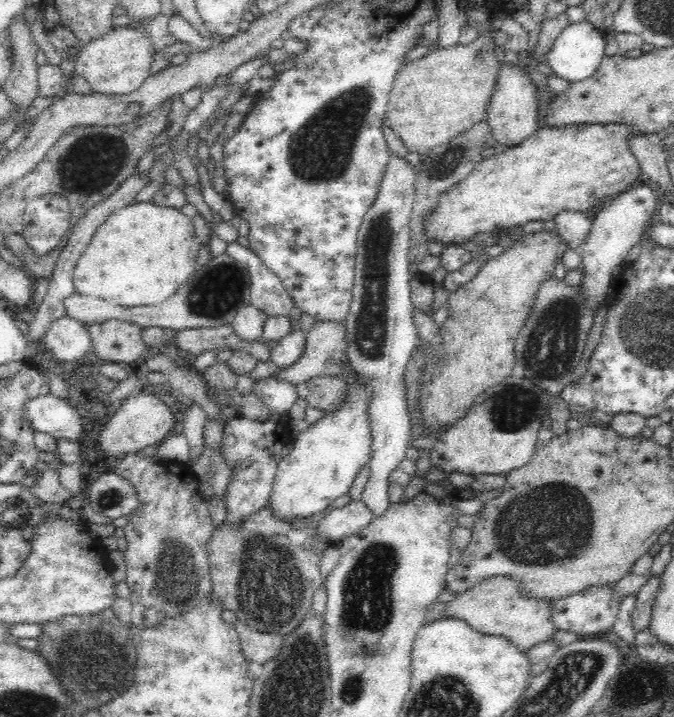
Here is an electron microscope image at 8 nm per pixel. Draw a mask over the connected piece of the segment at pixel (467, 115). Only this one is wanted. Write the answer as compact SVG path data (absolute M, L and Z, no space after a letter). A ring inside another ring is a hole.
M464 4L468 26L474 28L478 36L467 44L455 44L448 48L439 48L422 58L404 64L396 74L390 100L385 110L386 122L409 151L425 155L433 148L450 142L456 135L467 131L480 120L486 119L487 106L492 98L498 76L499 64L494 53L494 39L486 33L491 28L494 18L484 5Z

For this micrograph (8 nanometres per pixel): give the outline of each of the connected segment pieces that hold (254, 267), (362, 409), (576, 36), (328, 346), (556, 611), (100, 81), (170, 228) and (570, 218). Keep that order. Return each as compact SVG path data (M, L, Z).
M236 241L227 244L230 259L249 272L251 280L250 304L268 317L286 316L296 306L279 276L276 276L248 247Z
M359 382L349 384L340 406L308 426L291 442L291 452L282 458L276 469L268 502L280 519L307 517L323 511L335 498L348 493L356 474L371 459L372 436L366 389Z
M587 19L578 23L570 23L554 40L552 48L547 52L547 66L555 76L564 78L570 83L575 83L592 76L600 66L606 44L604 43L605 32L596 28Z
M346 320L341 322L325 321L318 322L312 326L312 329L306 335L306 348L300 354L300 358L280 372L276 373L273 377L280 380L287 380L292 384L300 384L306 382L314 376L338 376L342 373L343 365L346 361Z
M598 585L584 588L573 595L559 598L551 602L552 614L550 618L557 630L574 632L580 637L593 637L607 632L616 622L616 615L620 610L620 597L614 593L612 585Z
M128 25L113 27L83 46L75 60L74 74L84 76L96 94L126 95L134 92L150 76L155 49L148 36L148 33Z
M150 202L130 203L113 212L94 234L73 270L73 284L76 293L96 298L120 307L136 307L164 303L174 292L186 284L188 277L197 268L196 261L201 241L194 233L191 218L177 208L170 208Z
M562 211L554 218L555 228L568 243L568 248L578 252L588 238L592 226L592 215L576 211Z

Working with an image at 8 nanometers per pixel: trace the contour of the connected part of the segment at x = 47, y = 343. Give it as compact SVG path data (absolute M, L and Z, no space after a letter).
M64 316L50 324L41 346L56 361L81 363L93 357L91 341L84 323Z

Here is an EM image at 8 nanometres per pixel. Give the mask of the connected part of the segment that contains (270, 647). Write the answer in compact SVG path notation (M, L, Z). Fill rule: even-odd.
M234 621L233 627L238 633L241 649L250 662L264 662L274 658L284 642L284 635L252 630L245 622Z

